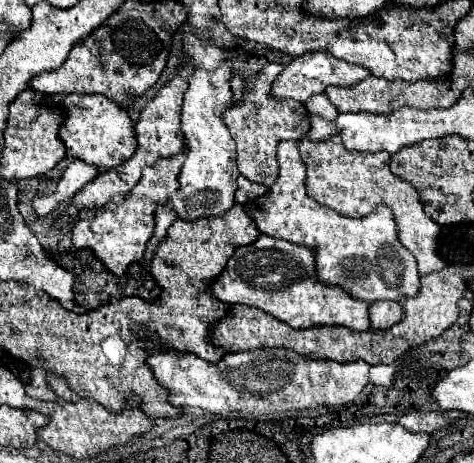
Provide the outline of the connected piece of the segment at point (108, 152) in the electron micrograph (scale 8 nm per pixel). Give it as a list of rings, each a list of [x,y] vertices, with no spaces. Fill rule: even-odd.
[[[41,94],[43,104],[53,110],[61,110],[63,124],[59,128],[59,138],[65,144],[67,156],[81,158],[87,164],[95,164],[97,168],[115,168],[123,164],[135,152],[135,132],[129,114],[123,108],[117,108],[105,96],[81,96],[81,94]]]

